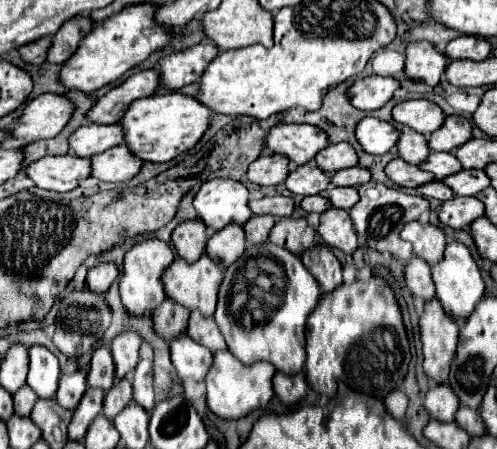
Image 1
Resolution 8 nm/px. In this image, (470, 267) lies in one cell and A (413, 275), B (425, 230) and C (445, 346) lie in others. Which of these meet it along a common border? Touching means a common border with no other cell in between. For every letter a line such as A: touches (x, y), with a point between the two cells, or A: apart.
A: touches (432, 281)
B: touches (442, 255)
C: touches (444, 311)

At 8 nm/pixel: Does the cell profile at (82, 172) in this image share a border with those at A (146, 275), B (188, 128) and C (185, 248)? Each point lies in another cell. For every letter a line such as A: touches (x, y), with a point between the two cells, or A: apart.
A: apart
B: apart
C: apart

